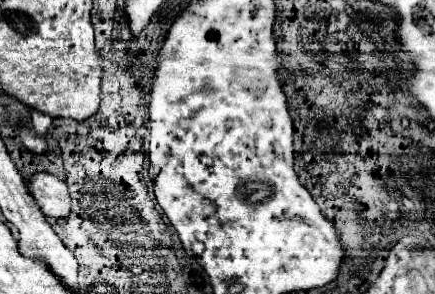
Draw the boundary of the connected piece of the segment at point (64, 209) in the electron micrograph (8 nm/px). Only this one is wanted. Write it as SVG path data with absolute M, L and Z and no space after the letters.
M33 173L27 179L29 193L37 201L39 209L47 217L67 217L69 215L69 191L67 185L51 173Z

